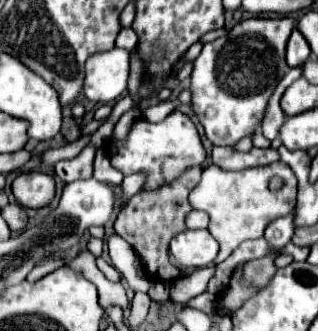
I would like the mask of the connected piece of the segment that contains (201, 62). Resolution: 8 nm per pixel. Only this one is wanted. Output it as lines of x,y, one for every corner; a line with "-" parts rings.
243,19
237,23
225,37
219,37
211,43
205,43
205,51
195,59
191,73
191,105
199,123
205,127
205,133
213,145
235,145
239,139
251,135
265,113
267,101
273,95
279,79
287,71
285,63
285,45
293,31
293,19

